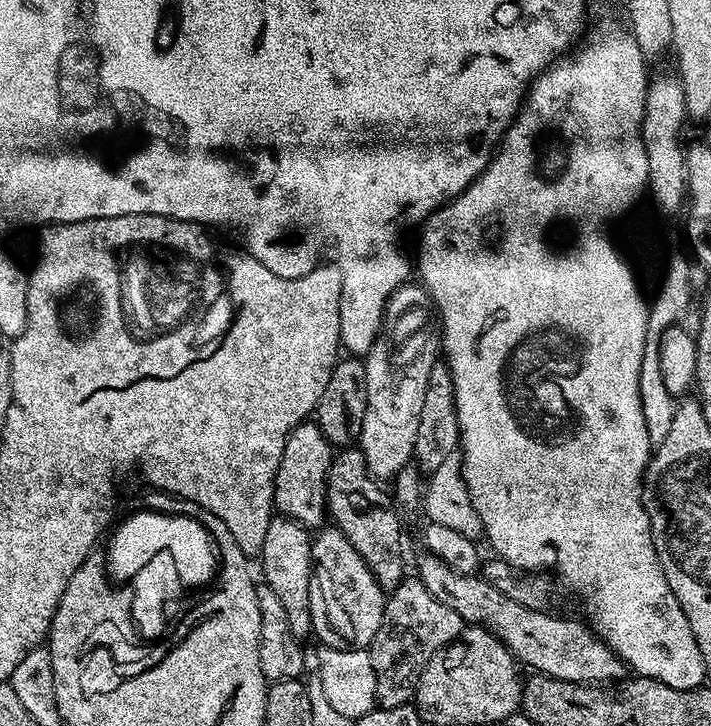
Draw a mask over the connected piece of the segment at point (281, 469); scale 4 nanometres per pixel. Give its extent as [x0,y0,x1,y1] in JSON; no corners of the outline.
[271,422,333,530]

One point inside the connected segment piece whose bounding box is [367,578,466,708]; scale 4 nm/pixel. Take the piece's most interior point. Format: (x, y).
(415, 625)

